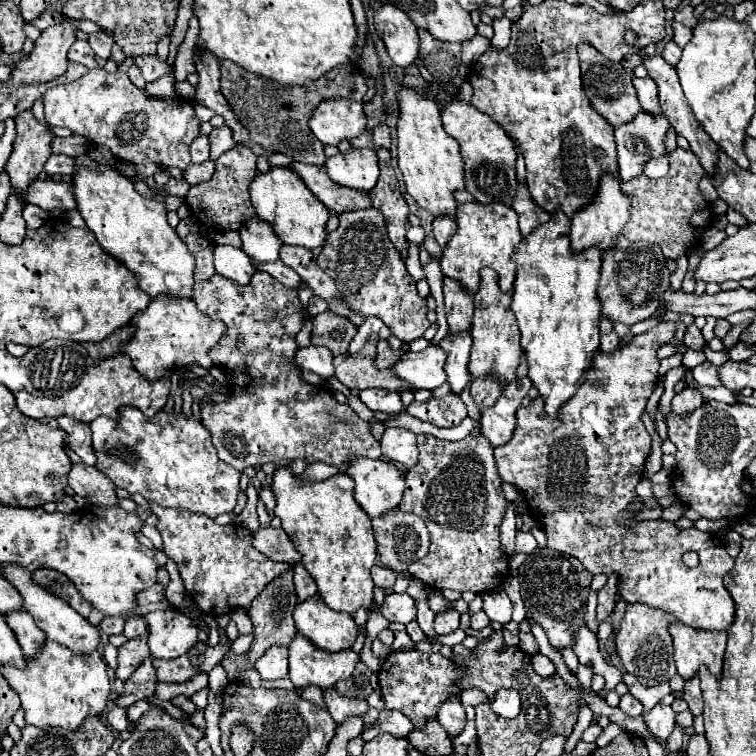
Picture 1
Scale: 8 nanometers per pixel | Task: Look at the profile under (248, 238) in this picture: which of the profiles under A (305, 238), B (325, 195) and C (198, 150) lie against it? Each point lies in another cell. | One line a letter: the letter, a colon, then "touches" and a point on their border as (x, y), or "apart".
A: touches (270, 226)
B: apart
C: apart

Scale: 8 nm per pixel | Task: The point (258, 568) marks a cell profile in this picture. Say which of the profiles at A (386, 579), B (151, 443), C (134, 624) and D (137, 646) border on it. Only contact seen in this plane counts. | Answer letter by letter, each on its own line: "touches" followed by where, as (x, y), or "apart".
A: apart
B: touches (181, 508)
C: apart
D: apart

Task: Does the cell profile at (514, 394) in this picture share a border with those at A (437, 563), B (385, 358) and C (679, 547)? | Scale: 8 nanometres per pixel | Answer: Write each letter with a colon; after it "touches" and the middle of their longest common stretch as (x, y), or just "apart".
A: touches (487, 439)
B: apart
C: touches (513, 431)

